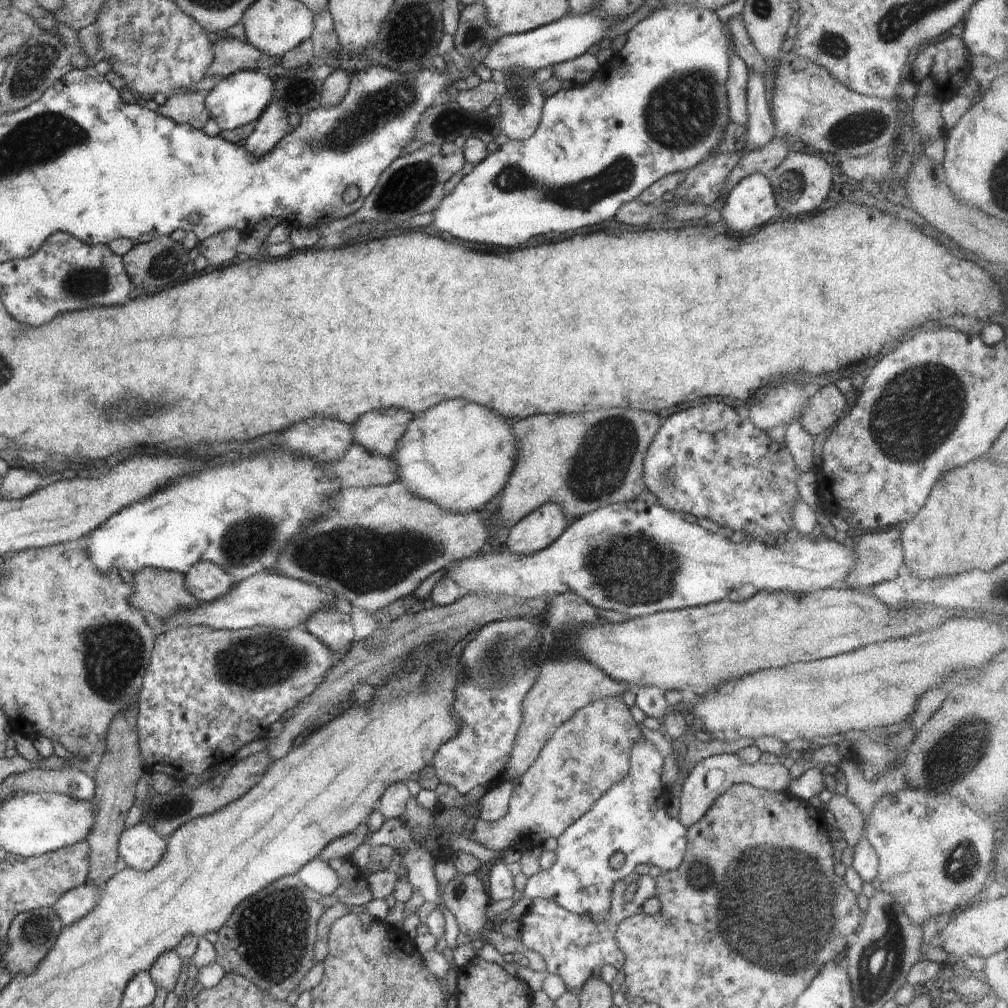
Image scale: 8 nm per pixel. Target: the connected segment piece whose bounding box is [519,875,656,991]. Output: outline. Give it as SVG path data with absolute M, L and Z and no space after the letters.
M641 875L638 889L632 902L626 902L626 887L624 881L618 881L612 888L610 910L602 922L594 922L586 916L580 916L562 908L552 898L536 898L530 908L520 918L522 944L528 950L538 952L546 962L547 972L562 978L568 991L578 991L588 978L594 977L594 972L600 972L604 966L612 966L617 971L624 966L622 950L616 944L618 924L626 918L634 916L643 910L645 900L655 896L655 879L650 875Z

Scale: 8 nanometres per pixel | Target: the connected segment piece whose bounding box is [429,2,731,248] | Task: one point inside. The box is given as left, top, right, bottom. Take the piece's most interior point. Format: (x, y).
(660, 106)

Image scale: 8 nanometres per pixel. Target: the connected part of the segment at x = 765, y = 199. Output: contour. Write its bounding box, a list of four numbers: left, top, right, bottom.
[719,174,783,236]

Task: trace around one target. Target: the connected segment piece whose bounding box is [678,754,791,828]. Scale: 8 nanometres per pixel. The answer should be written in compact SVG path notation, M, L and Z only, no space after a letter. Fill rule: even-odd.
M720 754L704 758L695 764L692 772L684 780L680 794L678 820L686 828L700 822L708 807L712 806L712 802L734 784L746 783L771 793L786 793L790 781L789 769L780 763L767 764L758 761L754 764L746 764L738 758L737 754Z

